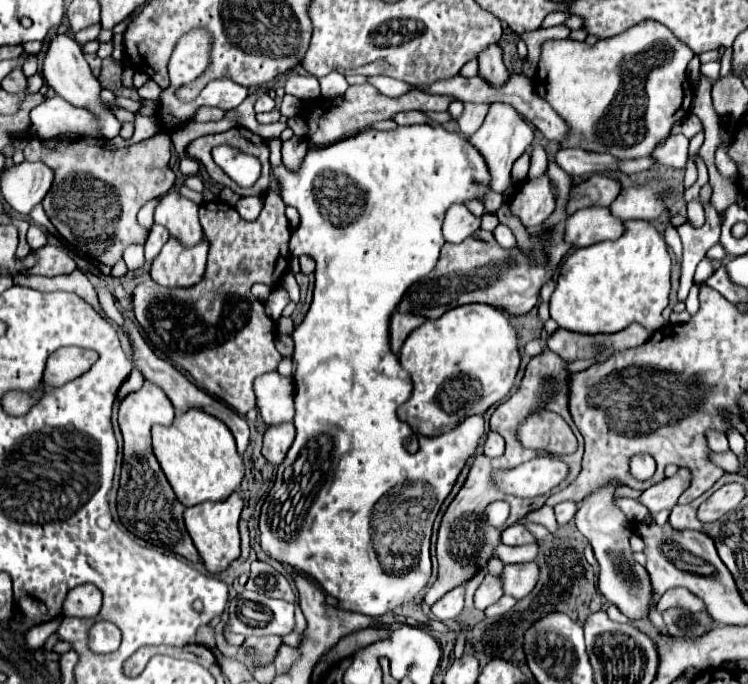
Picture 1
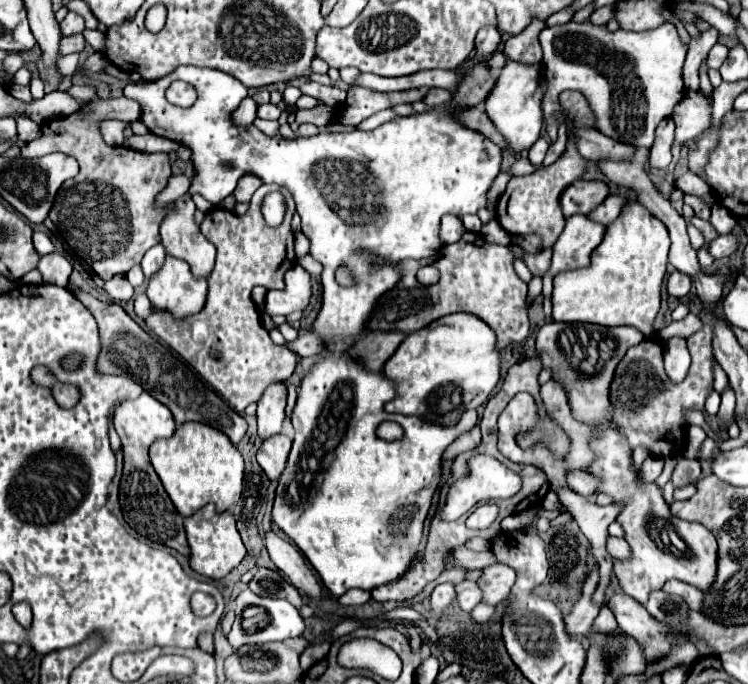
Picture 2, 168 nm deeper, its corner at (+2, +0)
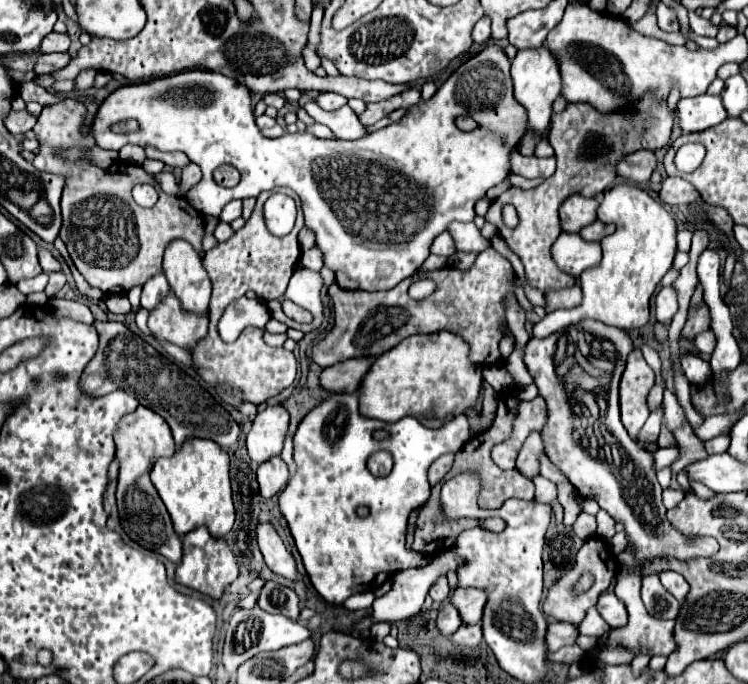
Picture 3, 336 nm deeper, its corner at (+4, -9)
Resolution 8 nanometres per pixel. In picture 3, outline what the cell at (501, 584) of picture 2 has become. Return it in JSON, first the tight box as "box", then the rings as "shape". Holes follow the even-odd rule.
{"box":[451,587,487,623],"shape":[[[459,587],[451,595],[451,603],[459,609],[463,623],[481,623],[483,607],[487,605],[487,591],[479,587]]]}

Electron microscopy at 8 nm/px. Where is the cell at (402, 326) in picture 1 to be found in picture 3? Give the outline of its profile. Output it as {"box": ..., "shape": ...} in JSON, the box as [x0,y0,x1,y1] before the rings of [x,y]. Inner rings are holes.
{"box":[321,359,375,393],"shape":[[[347,359],[343,363],[335,363],[333,367],[323,369],[321,385],[329,391],[337,393],[357,393],[361,381],[375,359]]]}

